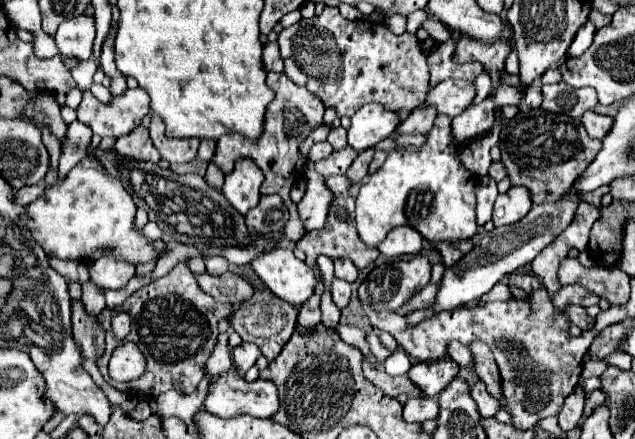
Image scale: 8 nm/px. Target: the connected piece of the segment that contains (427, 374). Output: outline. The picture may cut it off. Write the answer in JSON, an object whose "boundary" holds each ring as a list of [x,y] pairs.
{"boundary":[[[438,360],[438,362],[416,362],[408,376],[414,384],[418,384],[424,396],[436,396],[448,382],[452,382],[460,372],[460,366],[452,360]]]}

